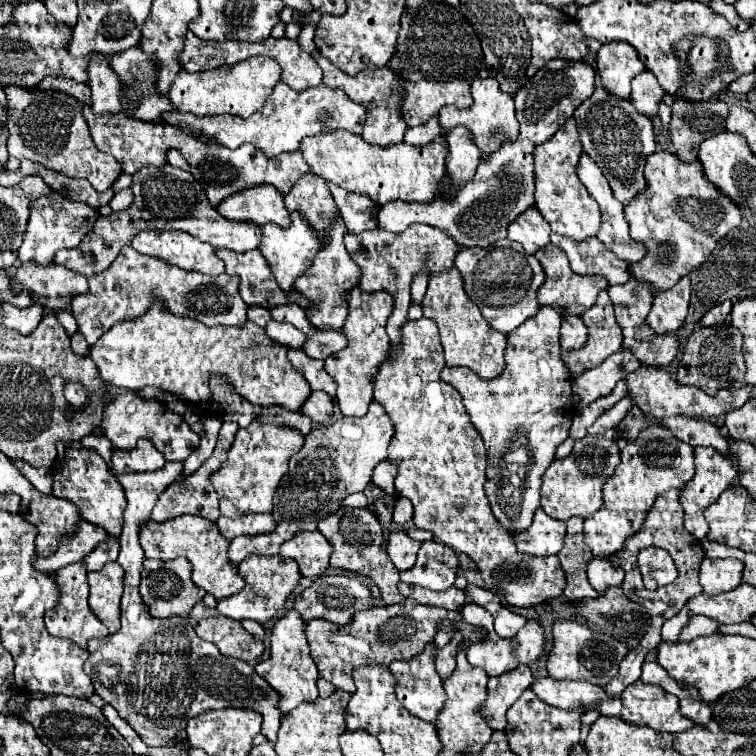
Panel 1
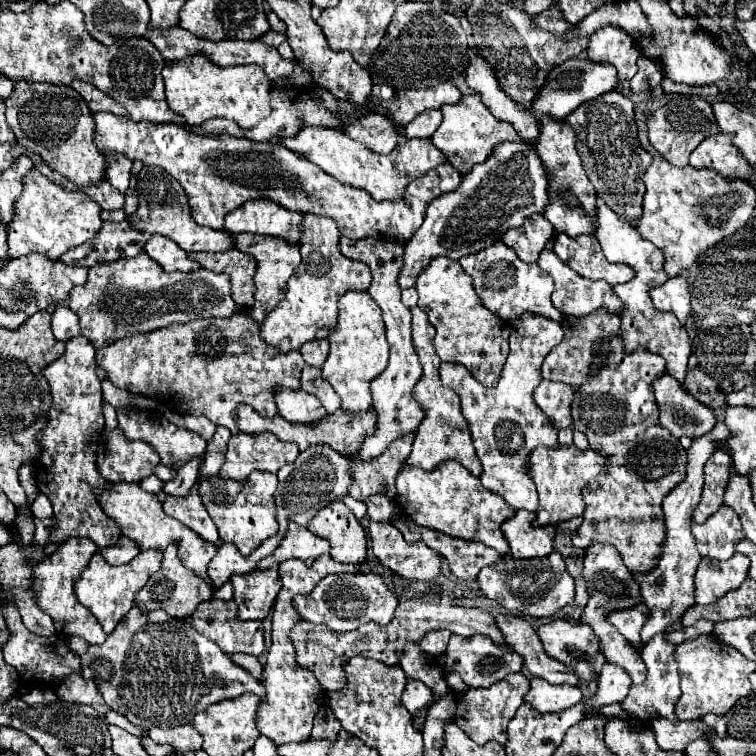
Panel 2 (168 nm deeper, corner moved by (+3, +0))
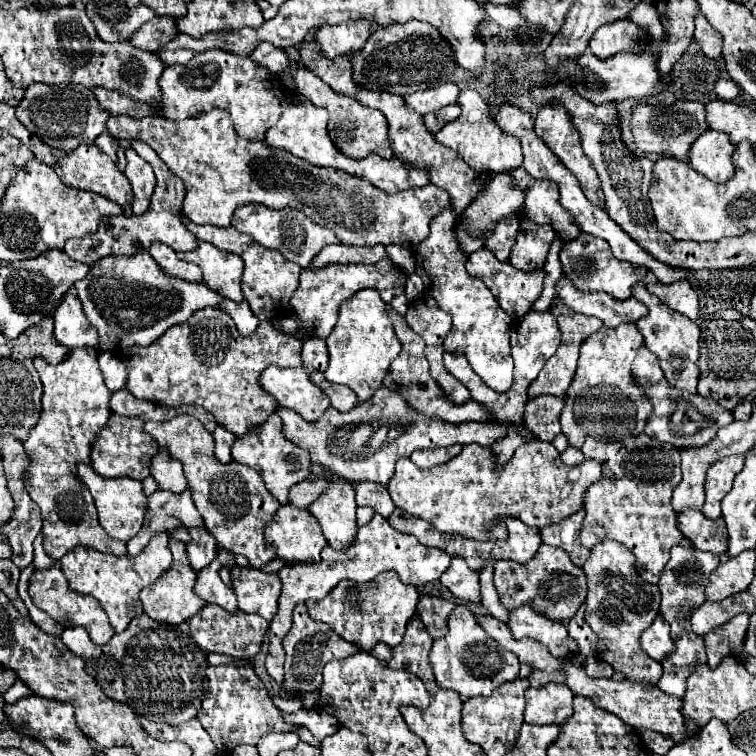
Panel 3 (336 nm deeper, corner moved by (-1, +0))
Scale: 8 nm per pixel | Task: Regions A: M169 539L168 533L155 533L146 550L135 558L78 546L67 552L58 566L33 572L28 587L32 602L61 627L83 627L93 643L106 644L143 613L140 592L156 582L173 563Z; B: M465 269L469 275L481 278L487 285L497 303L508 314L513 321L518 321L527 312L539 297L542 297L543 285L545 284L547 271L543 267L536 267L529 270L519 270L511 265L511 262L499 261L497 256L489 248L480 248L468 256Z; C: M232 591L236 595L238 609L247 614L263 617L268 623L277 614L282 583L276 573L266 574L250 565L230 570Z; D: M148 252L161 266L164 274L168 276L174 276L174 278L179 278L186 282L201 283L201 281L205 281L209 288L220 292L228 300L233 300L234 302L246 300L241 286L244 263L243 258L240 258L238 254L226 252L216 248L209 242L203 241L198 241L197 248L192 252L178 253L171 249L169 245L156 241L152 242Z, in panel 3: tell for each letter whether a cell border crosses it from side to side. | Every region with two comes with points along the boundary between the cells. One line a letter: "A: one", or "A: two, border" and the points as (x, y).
A: two, border (57, 566), (72, 589), (90, 595), (102, 607), (108, 622), (115, 632)
B: one
C: one
D: two, border (178, 253), (177, 255), (181, 259), (194, 262), (200, 267), (204, 280)

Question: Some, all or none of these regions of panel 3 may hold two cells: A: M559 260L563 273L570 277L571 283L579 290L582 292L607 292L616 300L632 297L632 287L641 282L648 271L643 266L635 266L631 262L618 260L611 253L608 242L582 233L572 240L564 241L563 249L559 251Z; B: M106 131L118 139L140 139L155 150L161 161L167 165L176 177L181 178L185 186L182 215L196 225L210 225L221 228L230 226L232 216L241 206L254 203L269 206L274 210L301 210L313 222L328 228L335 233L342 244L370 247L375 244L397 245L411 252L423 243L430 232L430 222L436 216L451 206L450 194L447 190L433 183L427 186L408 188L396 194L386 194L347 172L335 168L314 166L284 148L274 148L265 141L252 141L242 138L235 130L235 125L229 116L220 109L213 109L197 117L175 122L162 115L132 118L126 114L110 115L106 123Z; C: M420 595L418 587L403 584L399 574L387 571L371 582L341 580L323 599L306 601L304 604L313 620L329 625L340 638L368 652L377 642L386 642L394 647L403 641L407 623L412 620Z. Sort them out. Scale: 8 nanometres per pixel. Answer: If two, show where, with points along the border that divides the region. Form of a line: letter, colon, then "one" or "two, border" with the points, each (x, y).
A: one
B: one
C: one

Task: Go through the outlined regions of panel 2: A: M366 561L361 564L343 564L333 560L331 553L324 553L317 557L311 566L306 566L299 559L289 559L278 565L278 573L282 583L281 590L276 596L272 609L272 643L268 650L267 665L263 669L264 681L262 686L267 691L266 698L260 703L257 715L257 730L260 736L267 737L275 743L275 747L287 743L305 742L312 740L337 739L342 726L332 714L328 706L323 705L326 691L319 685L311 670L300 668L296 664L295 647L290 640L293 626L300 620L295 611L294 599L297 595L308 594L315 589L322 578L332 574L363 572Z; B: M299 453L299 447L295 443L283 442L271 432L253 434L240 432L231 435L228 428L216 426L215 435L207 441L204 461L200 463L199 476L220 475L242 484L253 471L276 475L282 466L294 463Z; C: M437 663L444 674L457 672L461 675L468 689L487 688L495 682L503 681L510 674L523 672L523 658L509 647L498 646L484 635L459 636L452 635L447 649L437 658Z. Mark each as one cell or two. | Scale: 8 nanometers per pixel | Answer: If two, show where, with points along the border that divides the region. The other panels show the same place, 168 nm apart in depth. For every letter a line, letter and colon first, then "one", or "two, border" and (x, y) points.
A: two, border (322, 704), (313, 718), (309, 734), (310, 738)
B: two, border (231, 435), (227, 440), (225, 459), (220, 468), (220, 474)
C: one

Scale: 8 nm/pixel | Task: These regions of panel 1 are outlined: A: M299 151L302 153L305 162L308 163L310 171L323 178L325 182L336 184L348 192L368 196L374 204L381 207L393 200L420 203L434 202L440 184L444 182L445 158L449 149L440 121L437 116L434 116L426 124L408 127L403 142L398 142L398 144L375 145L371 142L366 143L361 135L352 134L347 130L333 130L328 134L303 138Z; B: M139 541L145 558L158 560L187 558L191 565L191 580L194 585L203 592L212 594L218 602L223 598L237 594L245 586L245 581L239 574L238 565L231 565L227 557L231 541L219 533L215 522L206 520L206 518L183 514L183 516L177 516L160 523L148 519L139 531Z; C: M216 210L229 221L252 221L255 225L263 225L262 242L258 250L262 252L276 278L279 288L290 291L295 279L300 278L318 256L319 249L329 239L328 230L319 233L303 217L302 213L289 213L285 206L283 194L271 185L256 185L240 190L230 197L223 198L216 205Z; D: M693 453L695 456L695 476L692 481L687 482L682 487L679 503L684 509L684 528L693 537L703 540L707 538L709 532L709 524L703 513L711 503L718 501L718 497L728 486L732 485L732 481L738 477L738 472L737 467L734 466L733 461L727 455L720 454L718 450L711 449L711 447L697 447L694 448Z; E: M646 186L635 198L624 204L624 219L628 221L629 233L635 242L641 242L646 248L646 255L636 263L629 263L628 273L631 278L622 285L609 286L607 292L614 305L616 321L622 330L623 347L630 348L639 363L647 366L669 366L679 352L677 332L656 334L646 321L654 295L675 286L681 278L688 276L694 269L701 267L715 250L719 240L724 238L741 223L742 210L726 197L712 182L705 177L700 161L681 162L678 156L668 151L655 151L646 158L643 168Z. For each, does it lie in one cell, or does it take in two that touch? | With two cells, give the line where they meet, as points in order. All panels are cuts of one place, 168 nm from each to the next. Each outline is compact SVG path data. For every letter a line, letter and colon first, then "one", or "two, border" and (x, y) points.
A: two, border (443, 136), (436, 137), (424, 145), (413, 145), (406, 141), (403, 142)
B: one
C: two, border (289, 213), (289, 223), (287, 226), (277, 225), (271, 221), (263, 225)
D: one
E: two, border (631, 277), (645, 284), (654, 294)

